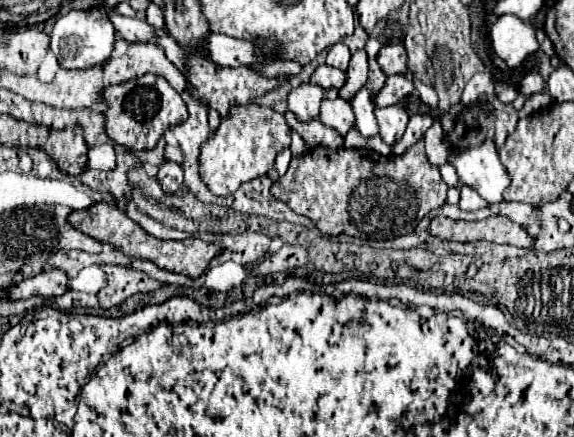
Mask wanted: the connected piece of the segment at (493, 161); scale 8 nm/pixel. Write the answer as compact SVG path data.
M487 139L477 147L449 149L447 159L459 177L459 185L475 189L489 205L503 201L503 191L509 185L509 175L497 157L495 141Z

